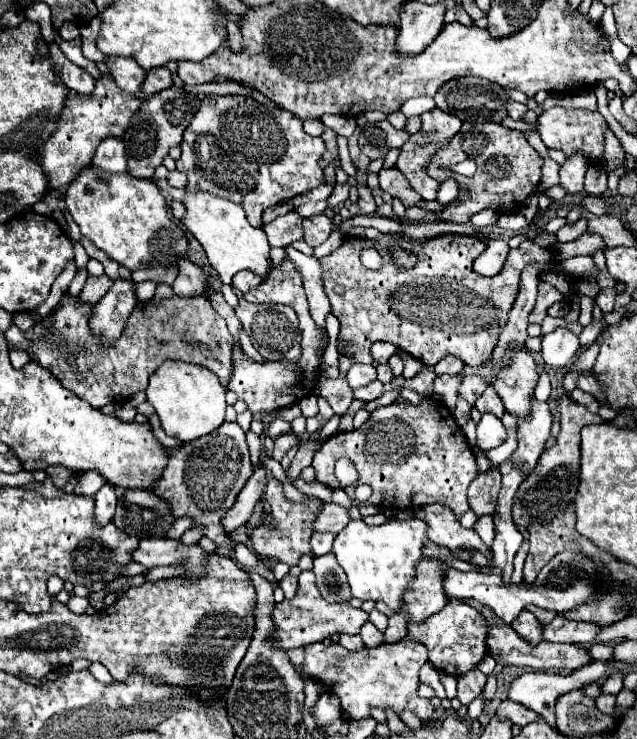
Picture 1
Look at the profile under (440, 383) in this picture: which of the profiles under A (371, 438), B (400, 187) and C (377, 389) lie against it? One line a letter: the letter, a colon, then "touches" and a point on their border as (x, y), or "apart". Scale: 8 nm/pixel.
A: touches (446, 406)
B: apart
C: apart

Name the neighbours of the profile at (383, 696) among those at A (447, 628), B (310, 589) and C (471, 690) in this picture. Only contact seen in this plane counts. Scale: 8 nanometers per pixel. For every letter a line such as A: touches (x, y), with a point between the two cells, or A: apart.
A: touches (420, 643)
B: touches (313, 643)
C: apart

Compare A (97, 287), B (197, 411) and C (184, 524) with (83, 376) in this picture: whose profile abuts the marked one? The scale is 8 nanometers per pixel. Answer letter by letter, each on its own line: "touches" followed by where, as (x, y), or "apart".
A: touches (83, 303)
B: touches (188, 363)
C: apart

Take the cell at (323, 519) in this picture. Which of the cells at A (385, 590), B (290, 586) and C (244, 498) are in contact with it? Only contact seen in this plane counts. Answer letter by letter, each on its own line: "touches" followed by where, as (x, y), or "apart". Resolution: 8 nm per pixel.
A: touches (343, 527)
B: apart
C: apart

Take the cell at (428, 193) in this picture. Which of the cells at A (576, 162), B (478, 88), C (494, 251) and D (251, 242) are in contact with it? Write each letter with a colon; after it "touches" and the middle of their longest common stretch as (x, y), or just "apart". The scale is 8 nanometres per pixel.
A: apart
B: touches (449, 113)
C: apart
D: apart

